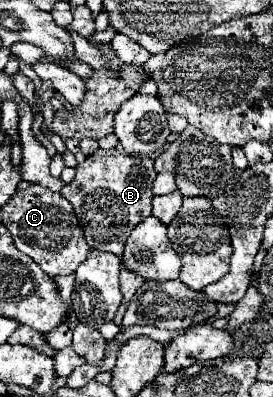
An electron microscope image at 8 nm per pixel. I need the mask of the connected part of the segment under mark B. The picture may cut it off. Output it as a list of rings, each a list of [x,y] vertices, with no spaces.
[[[117,148],[97,150],[77,164],[77,176],[71,184],[65,184],[61,194],[67,198],[79,218],[79,226],[91,248],[123,256],[123,244],[131,234],[131,228],[143,218],[151,216],[153,182],[157,172],[153,170],[153,160],[147,156],[123,154]]]

